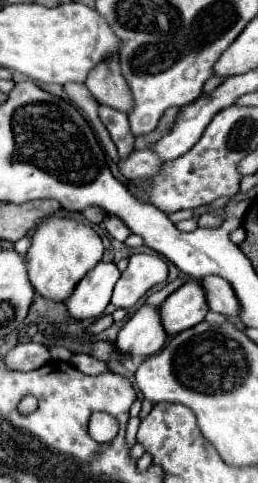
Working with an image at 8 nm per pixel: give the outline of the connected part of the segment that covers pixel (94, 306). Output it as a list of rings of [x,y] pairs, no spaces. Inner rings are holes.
[[[98,262],[74,288],[72,296],[68,296],[68,300],[64,302],[66,304],[66,310],[72,318],[76,320],[92,320],[92,318],[98,318],[102,316],[102,312],[106,310],[110,298],[108,294],[112,294],[112,288],[116,284],[116,280],[120,278],[120,272],[116,268],[116,264],[108,264],[108,262]]]

